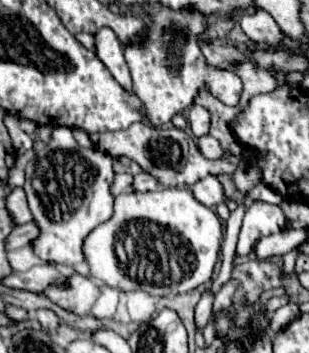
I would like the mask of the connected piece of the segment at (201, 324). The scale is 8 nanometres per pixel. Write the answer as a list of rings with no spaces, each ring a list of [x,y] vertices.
[[[207,290],[201,298],[201,302],[197,304],[195,308],[195,322],[197,322],[197,328],[205,328],[207,320],[209,320],[209,314],[211,314],[211,304],[213,304],[213,294]]]

